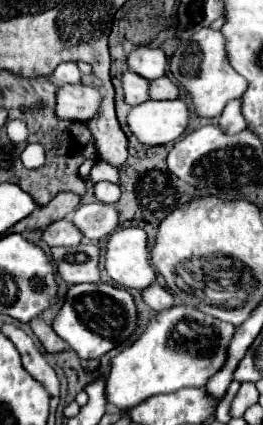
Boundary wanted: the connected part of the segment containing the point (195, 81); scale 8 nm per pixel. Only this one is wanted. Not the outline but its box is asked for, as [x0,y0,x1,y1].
[169,29,247,117]

